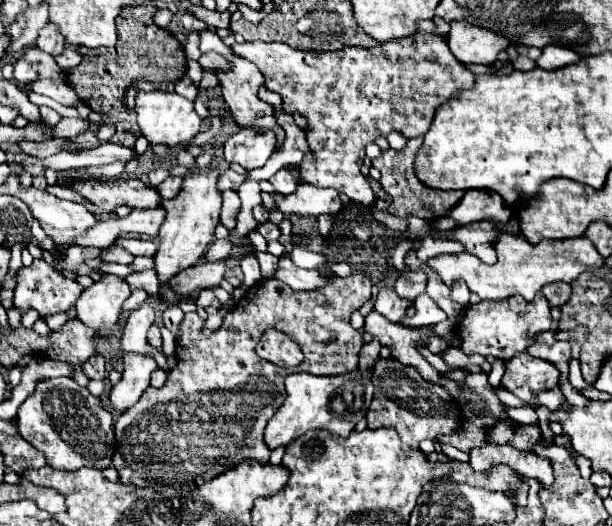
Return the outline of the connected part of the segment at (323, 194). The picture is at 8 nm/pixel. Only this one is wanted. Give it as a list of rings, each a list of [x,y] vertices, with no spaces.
[[[302,184],[298,186],[296,192],[292,194],[270,194],[272,196],[272,210],[278,210],[282,212],[286,218],[292,218],[292,216],[320,216],[320,214],[338,214],[342,210],[342,202],[340,202],[340,196],[338,192],[334,192],[332,188],[318,188],[318,186],[310,186],[310,184]]]

